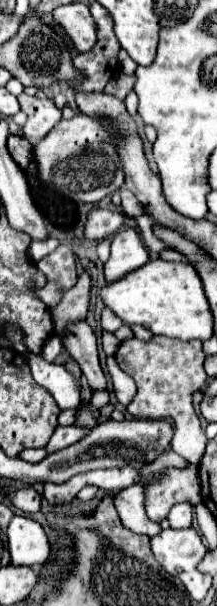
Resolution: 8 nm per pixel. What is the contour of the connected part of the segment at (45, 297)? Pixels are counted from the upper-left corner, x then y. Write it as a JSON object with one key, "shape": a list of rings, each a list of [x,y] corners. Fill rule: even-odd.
{"shape":[[[69,244],[57,246],[57,250],[37,262],[37,270],[47,276],[47,284],[43,288],[33,288],[33,292],[37,292],[37,296],[49,308],[55,308],[61,302],[65,290],[73,288],[79,278],[75,266],[75,252]]]}

